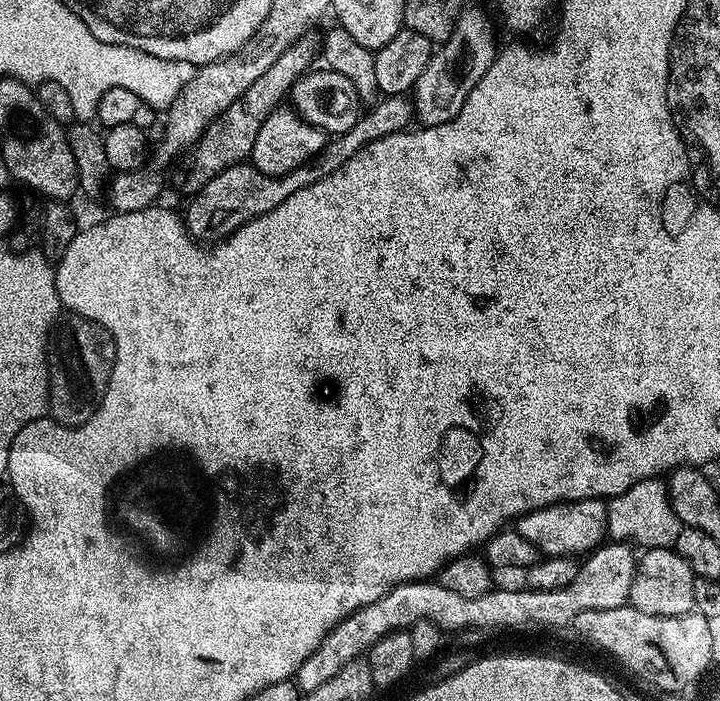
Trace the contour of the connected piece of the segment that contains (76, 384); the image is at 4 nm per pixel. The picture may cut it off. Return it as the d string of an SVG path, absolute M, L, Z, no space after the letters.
M64 314L53 324L48 338L46 349L48 361L48 396L72 396L72 416L66 416L62 426L70 428L70 422L82 422L85 424L100 404L100 399L108 388L112 367L116 361L116 343L112 341L112 335L101 326L96 320L75 314Z

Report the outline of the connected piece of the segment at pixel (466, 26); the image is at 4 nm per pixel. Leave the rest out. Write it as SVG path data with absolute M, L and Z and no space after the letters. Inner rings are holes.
M465 7L454 26L454 34L450 34L447 42L433 51L426 70L422 70L422 78L418 78L418 82L412 87L410 99L414 116L423 127L445 124L460 113L470 90L474 90L482 74L490 70L498 51L495 36L492 20L482 9Z

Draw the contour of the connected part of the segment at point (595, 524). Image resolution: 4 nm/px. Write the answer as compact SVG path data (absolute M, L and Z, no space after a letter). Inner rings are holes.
M603 499L563 500L560 504L551 504L519 517L515 521L515 531L520 532L526 542L536 547L537 553L545 557L579 557L591 553L605 543L608 527L606 526L607 503Z

